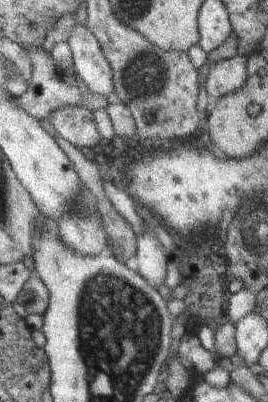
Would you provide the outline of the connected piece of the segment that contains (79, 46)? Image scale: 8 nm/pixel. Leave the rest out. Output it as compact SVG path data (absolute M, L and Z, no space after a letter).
M77 25L67 42L74 52L76 73L87 83L90 92L114 99L114 74L100 42L87 26Z

